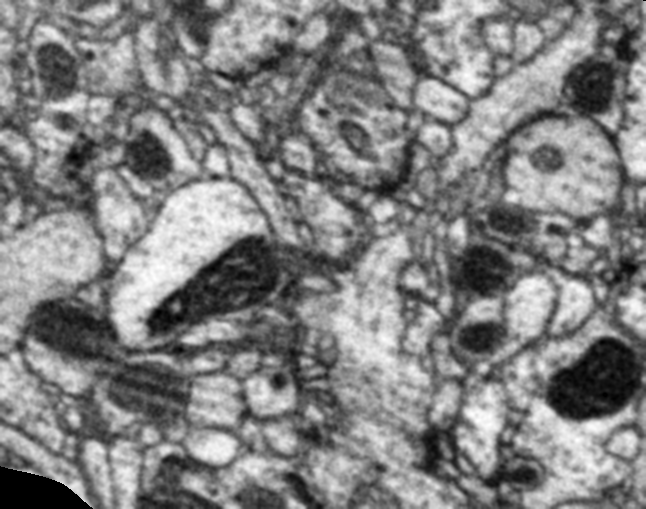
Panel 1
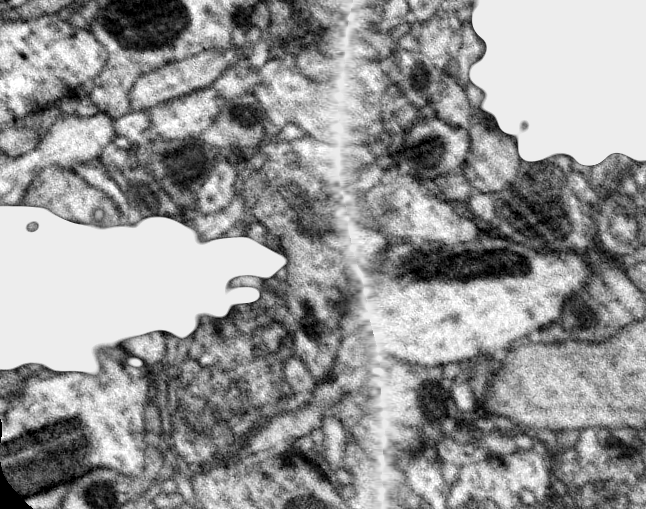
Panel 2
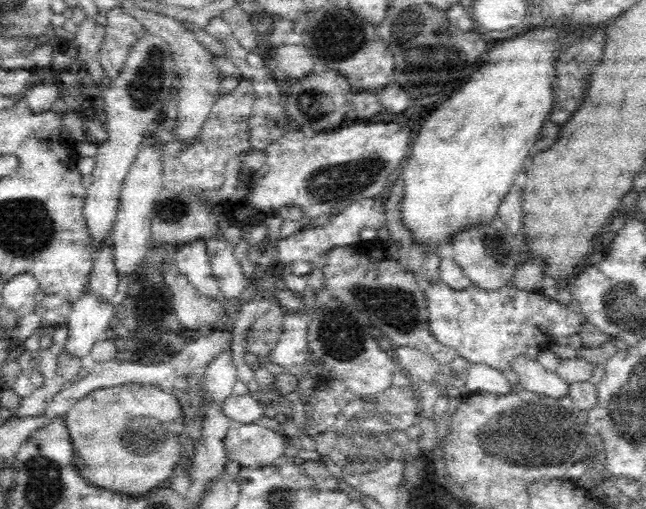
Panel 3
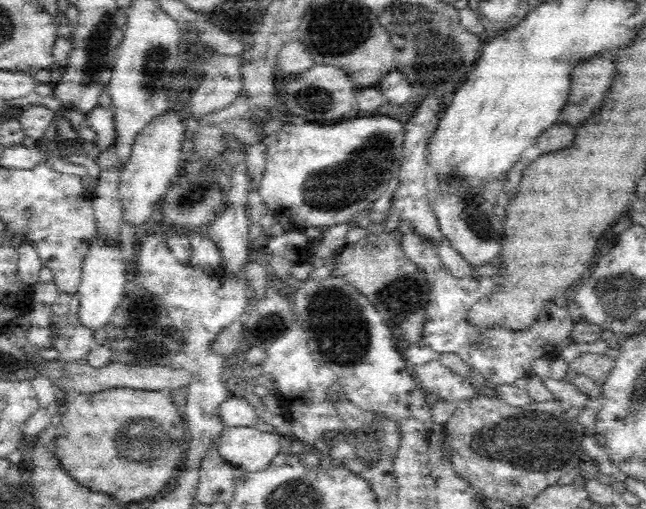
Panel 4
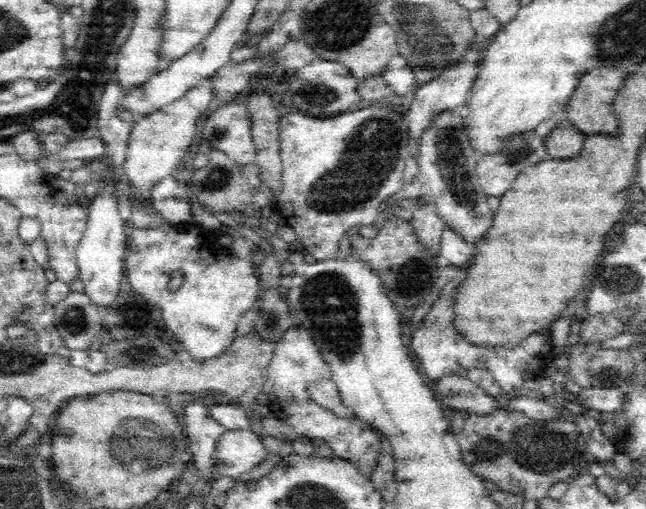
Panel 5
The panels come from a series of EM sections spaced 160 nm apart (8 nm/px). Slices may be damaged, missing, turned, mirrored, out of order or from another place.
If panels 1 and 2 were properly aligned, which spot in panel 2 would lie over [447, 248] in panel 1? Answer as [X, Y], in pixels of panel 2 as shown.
[212, 208]

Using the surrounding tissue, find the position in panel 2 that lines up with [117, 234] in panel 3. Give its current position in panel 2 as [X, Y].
[207, 91]

